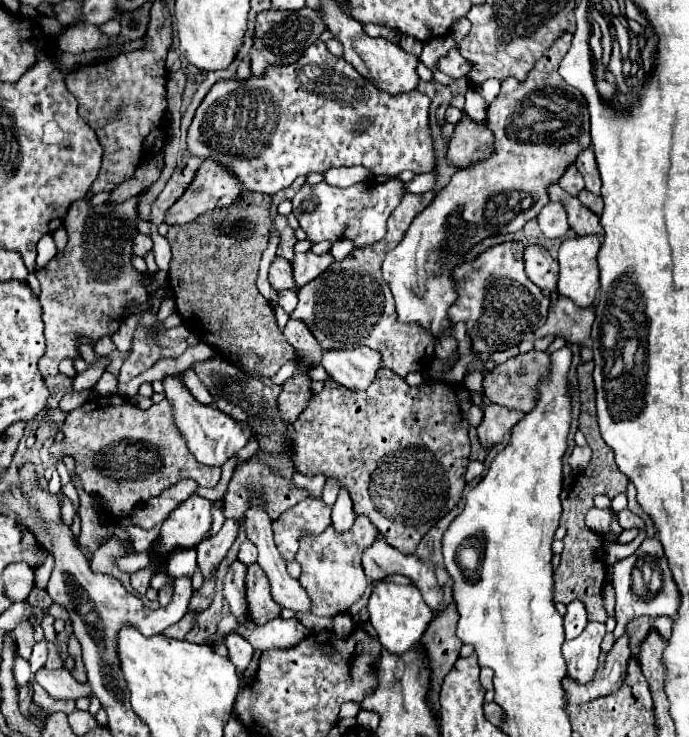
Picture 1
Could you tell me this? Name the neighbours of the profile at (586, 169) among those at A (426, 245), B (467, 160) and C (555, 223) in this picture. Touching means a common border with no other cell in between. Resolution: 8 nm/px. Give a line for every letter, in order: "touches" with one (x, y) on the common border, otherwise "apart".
A: touches (580, 153)
B: apart
C: apart

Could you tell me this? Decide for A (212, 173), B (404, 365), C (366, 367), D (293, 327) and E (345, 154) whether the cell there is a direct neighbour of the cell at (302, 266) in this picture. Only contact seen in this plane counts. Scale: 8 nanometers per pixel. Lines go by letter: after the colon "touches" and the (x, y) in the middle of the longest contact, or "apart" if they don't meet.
A: apart
B: touches (316, 275)
C: apart
D: apart
E: apart

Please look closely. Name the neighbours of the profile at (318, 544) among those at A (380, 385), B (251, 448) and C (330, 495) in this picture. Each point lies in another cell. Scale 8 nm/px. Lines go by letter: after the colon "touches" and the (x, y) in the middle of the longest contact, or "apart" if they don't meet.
A: touches (371, 522)
B: apart
C: apart

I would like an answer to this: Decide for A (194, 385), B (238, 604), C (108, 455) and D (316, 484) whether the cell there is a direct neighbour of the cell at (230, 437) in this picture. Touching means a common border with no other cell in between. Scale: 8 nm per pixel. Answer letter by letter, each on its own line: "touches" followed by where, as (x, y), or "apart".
A: touches (194, 397)
B: apart
C: touches (184, 438)
D: apart

